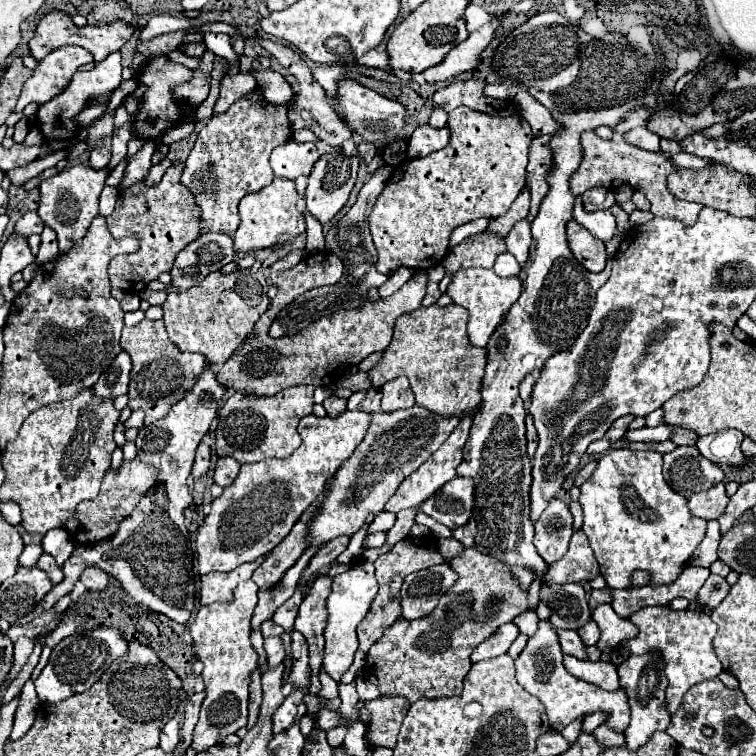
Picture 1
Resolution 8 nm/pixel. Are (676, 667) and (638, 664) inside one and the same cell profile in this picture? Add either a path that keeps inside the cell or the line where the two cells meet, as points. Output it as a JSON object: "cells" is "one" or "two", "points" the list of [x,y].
{"cells":"two","points":[[632,654],[642,655],[657,650],[664,657],[664,674],[666,674],[668,679],[666,690],[667,709],[671,714]]}

